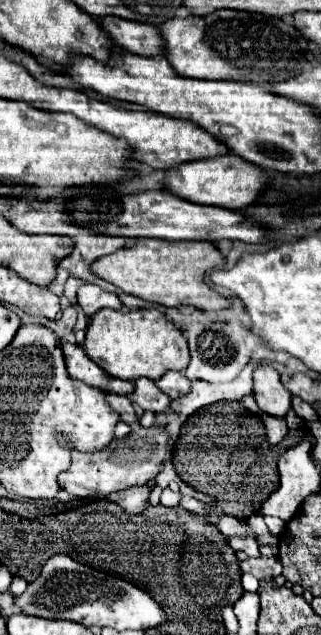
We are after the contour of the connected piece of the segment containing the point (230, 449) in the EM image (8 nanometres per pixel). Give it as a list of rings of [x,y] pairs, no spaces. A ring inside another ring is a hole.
[[[197,411],[185,421],[177,443],[173,445],[173,467],[195,491],[215,497],[215,505],[221,507],[221,511],[245,521],[251,515],[261,513],[259,507],[263,499],[279,485],[277,459],[299,441],[301,433],[291,433],[283,443],[271,445],[265,435],[265,425],[255,413],[205,415]],[[241,439],[243,445],[251,447],[251,453],[241,453]]]

